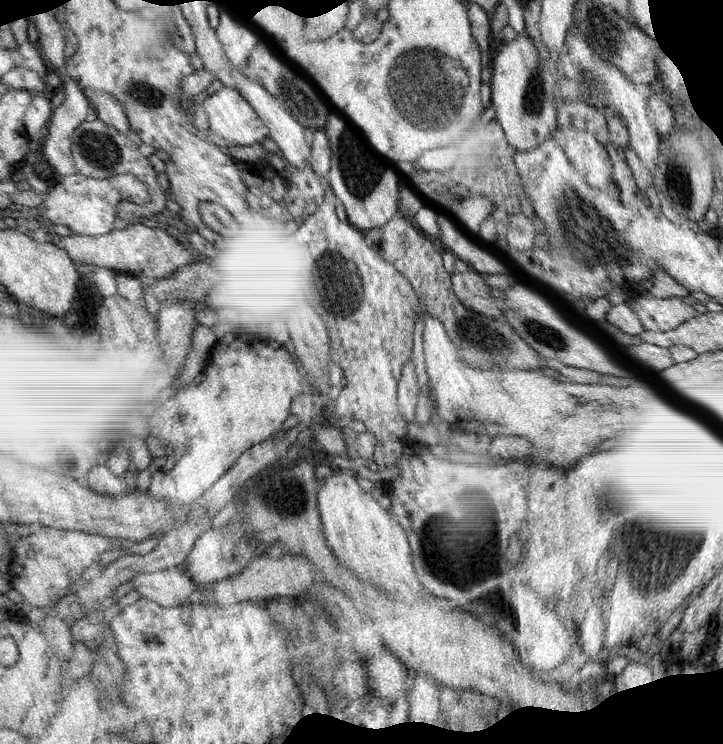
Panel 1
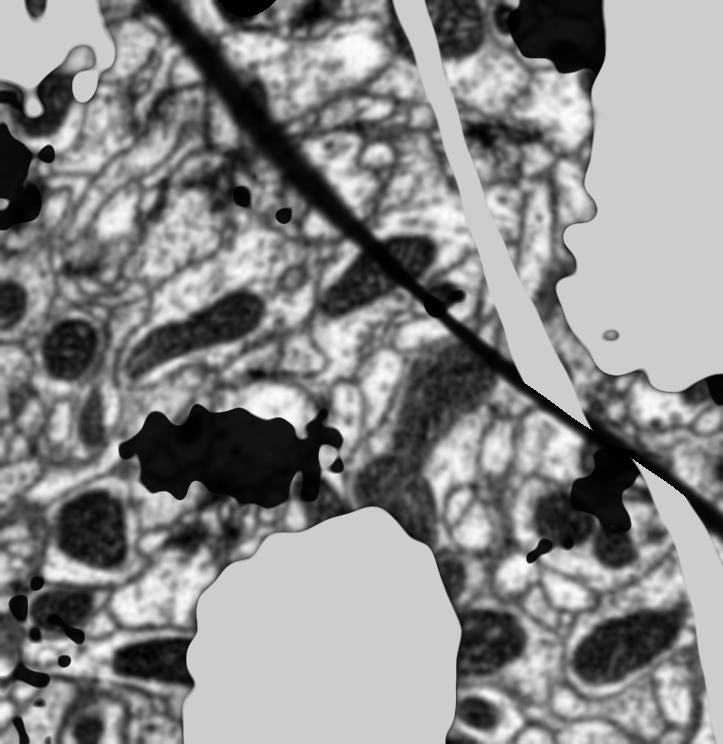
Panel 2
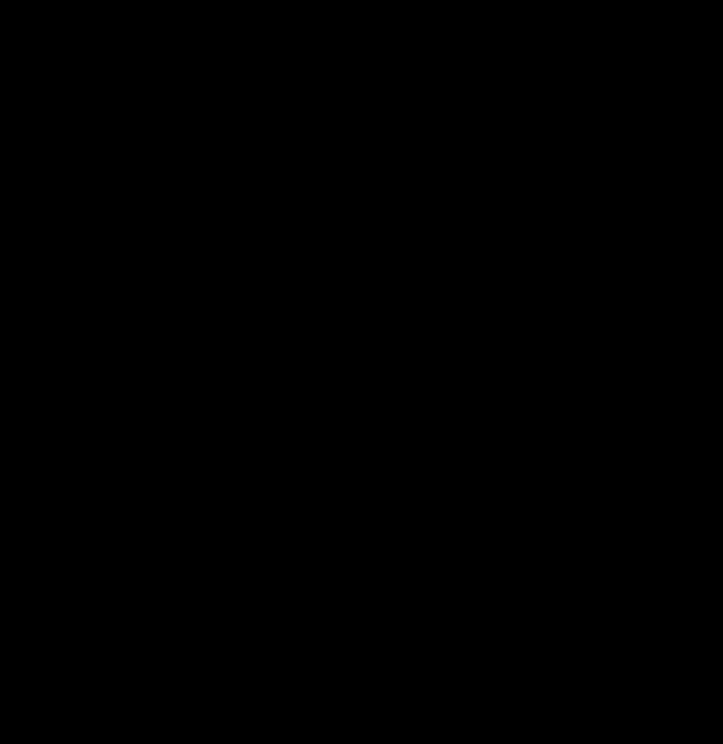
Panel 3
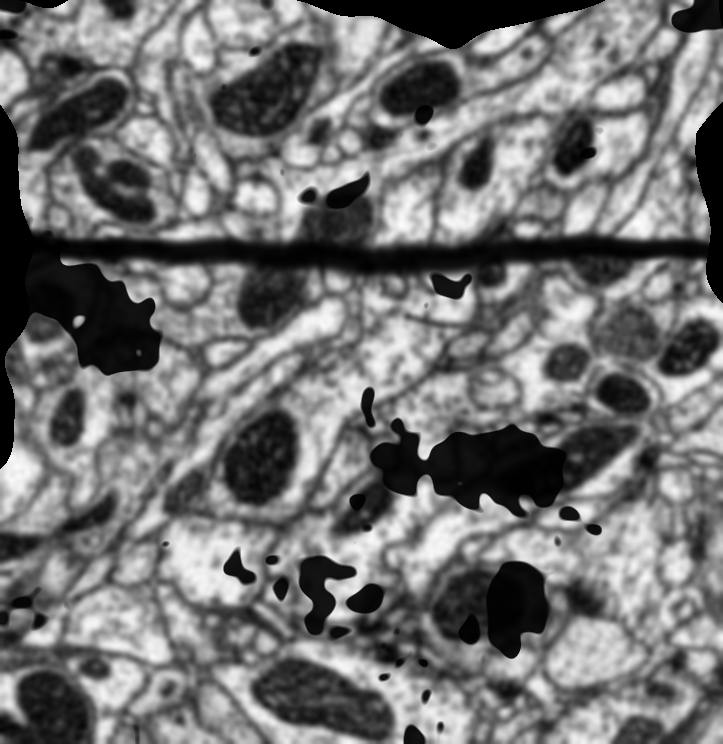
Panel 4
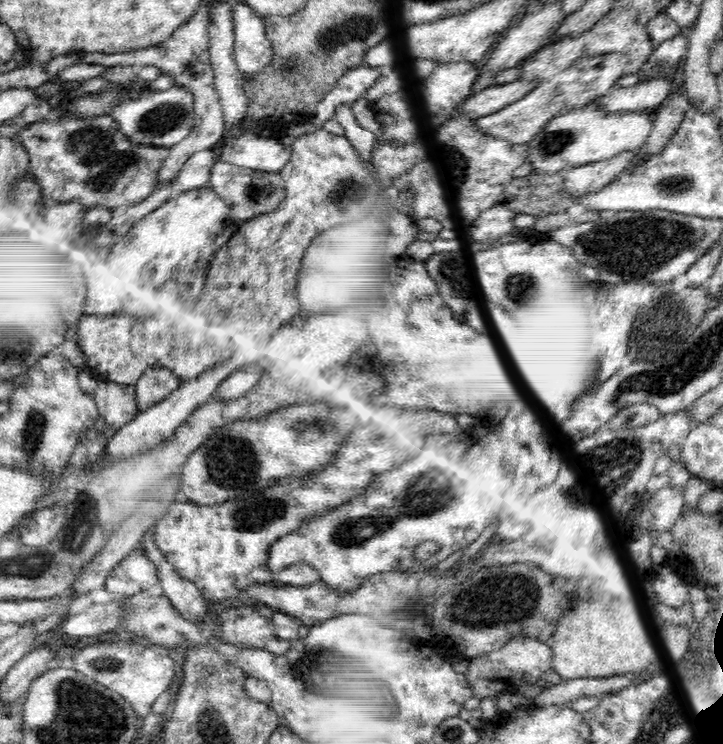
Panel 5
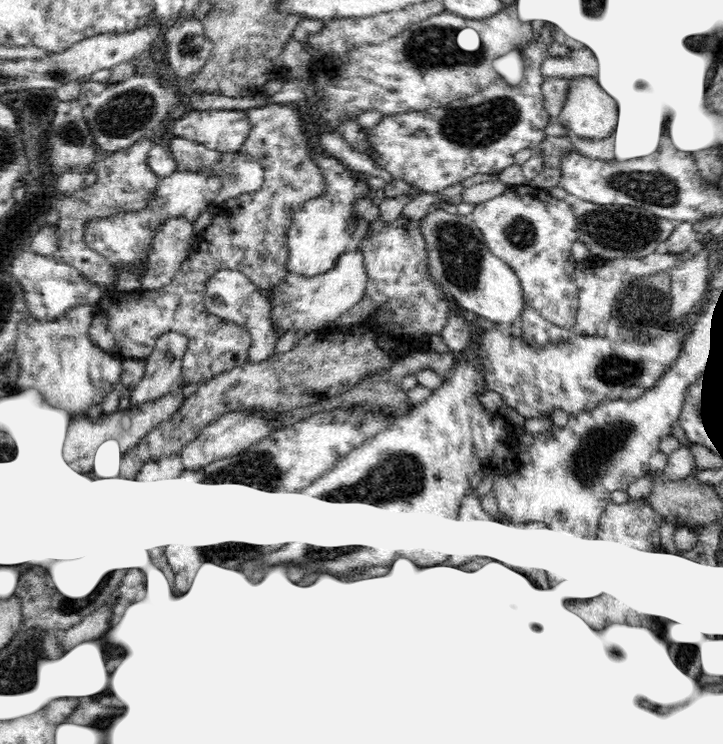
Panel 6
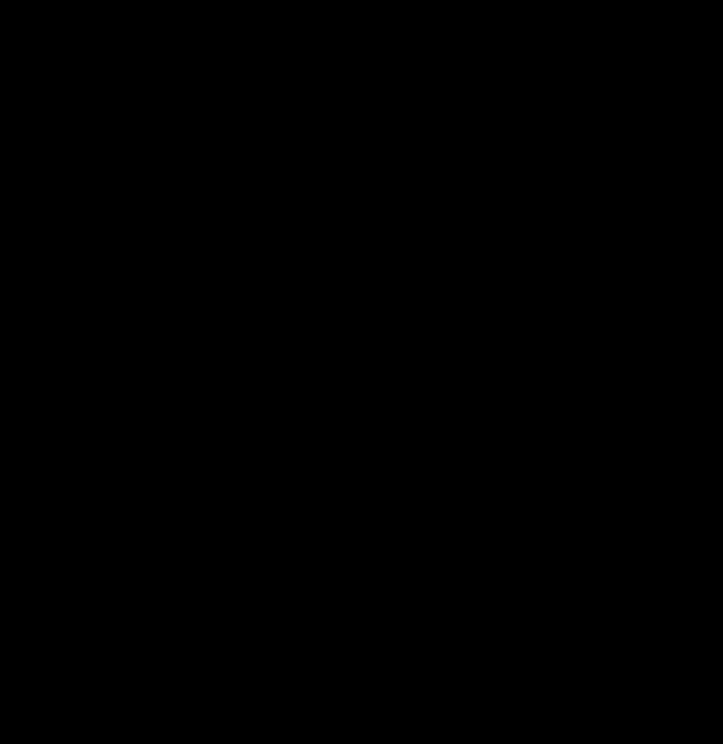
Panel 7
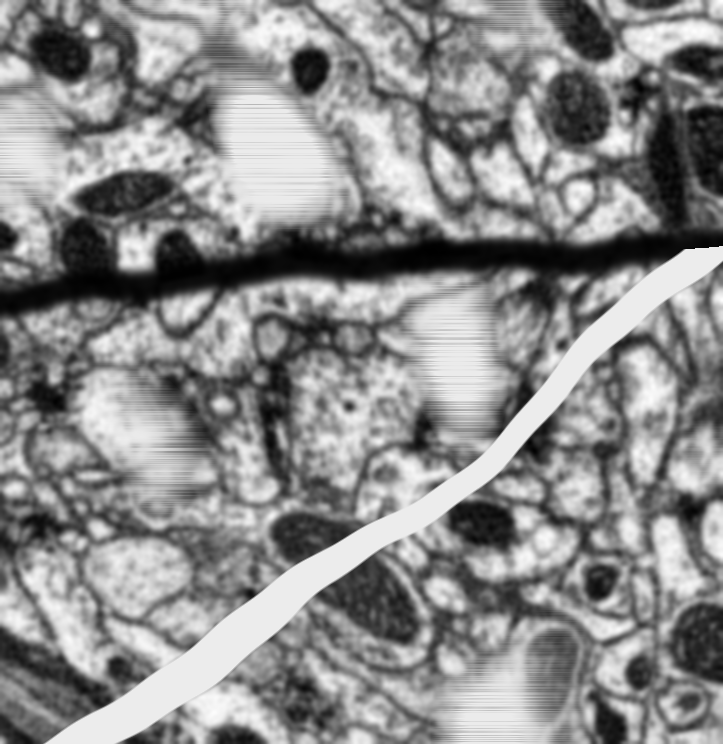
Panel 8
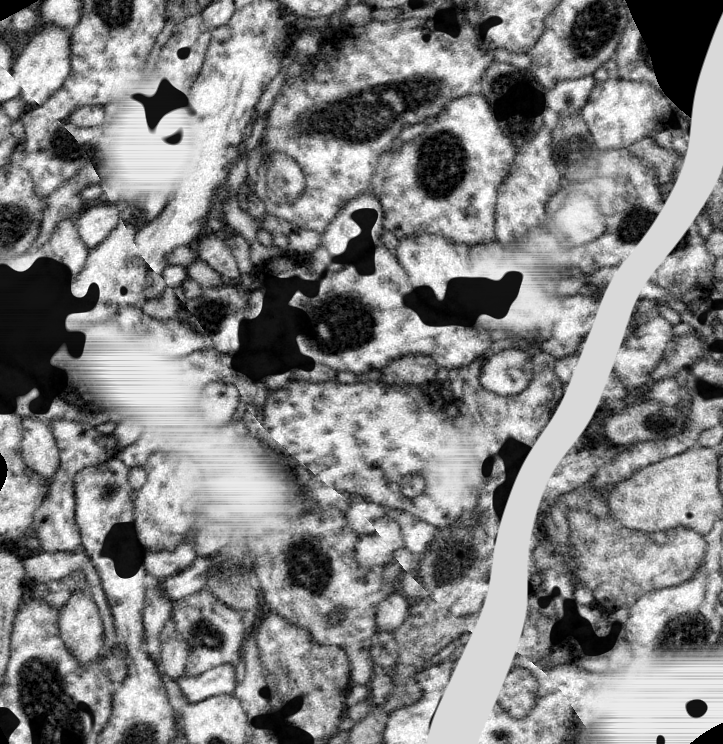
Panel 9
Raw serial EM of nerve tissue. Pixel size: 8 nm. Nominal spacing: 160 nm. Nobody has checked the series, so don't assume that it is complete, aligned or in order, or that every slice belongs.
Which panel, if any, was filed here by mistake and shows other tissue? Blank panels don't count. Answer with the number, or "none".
1

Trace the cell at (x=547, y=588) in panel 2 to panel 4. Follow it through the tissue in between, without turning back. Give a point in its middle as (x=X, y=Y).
(x=147, y=137)

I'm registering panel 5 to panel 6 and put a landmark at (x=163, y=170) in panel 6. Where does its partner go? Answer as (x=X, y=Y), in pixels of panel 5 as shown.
(x=184, y=184)

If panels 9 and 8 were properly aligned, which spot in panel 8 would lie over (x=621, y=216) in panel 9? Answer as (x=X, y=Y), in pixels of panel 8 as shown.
(x=50, y=318)

